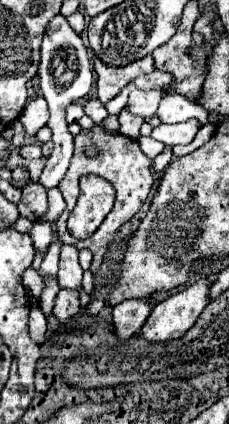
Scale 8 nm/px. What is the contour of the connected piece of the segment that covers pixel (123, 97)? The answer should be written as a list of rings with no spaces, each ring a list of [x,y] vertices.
[[[126,86],[126,88],[124,88],[124,92],[122,92],[120,96],[116,96],[112,102],[108,102],[108,104],[106,104],[106,110],[108,110],[108,114],[118,114],[118,112],[120,112],[120,110],[126,106],[128,92],[130,92],[130,86]]]

